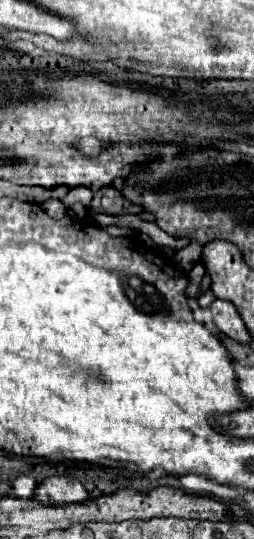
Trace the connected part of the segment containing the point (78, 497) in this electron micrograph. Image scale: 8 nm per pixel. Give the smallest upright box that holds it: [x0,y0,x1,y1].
[34,476,88,506]

